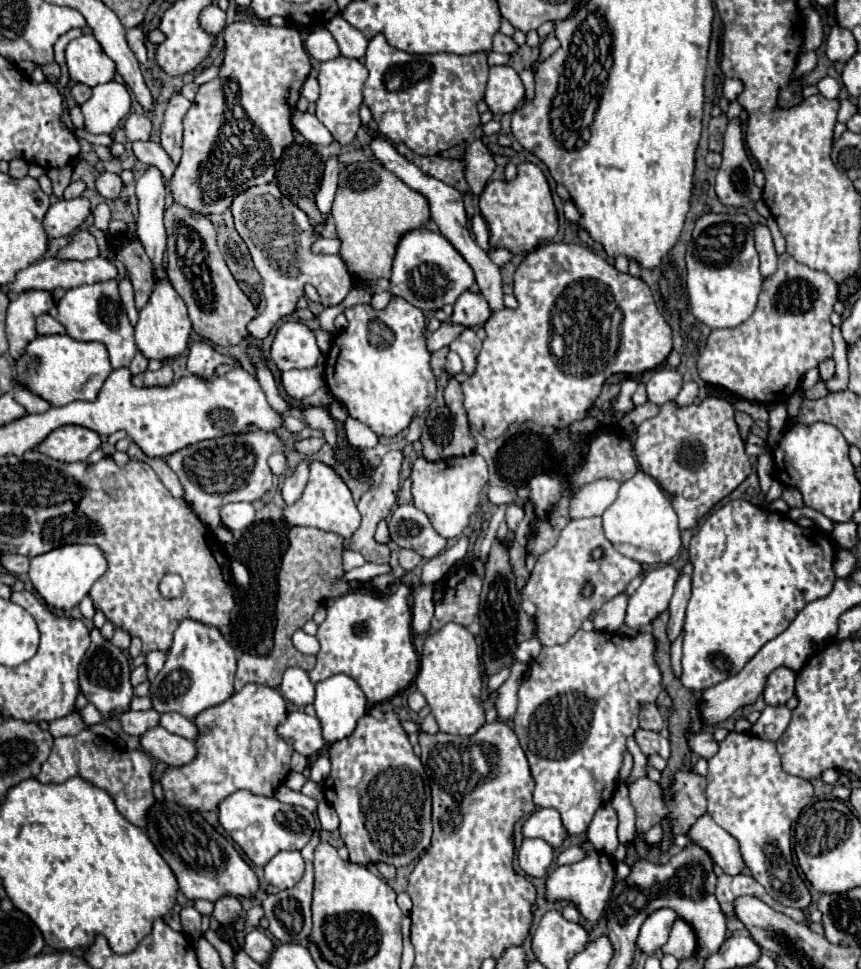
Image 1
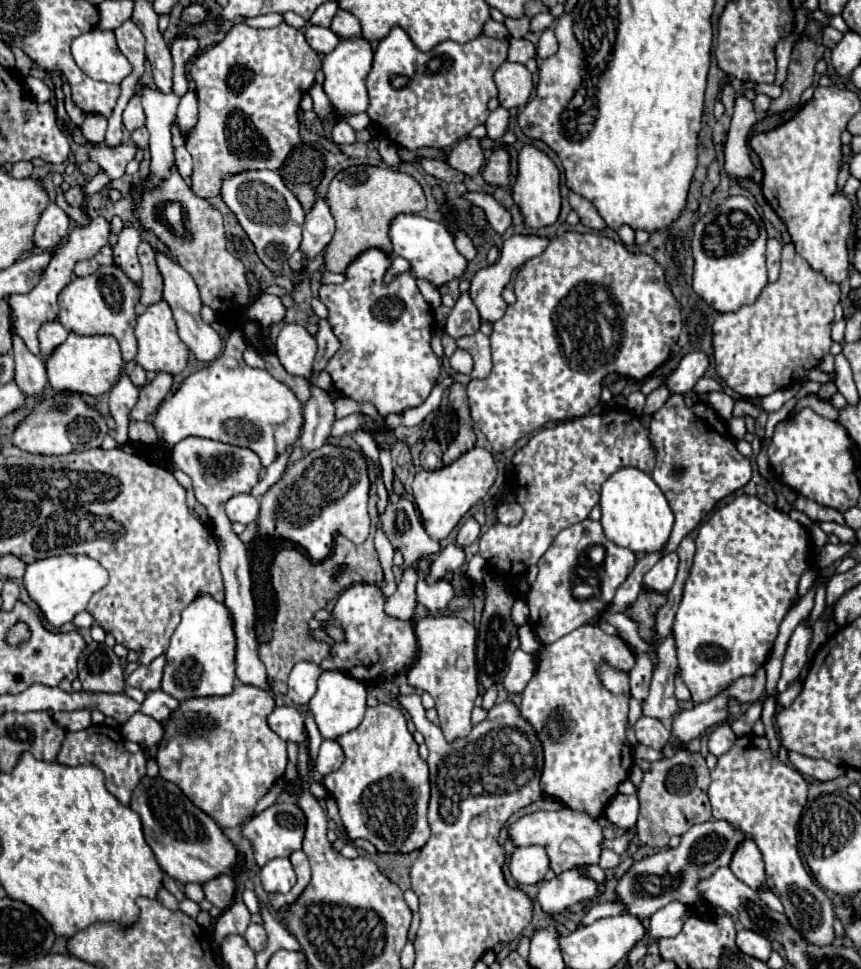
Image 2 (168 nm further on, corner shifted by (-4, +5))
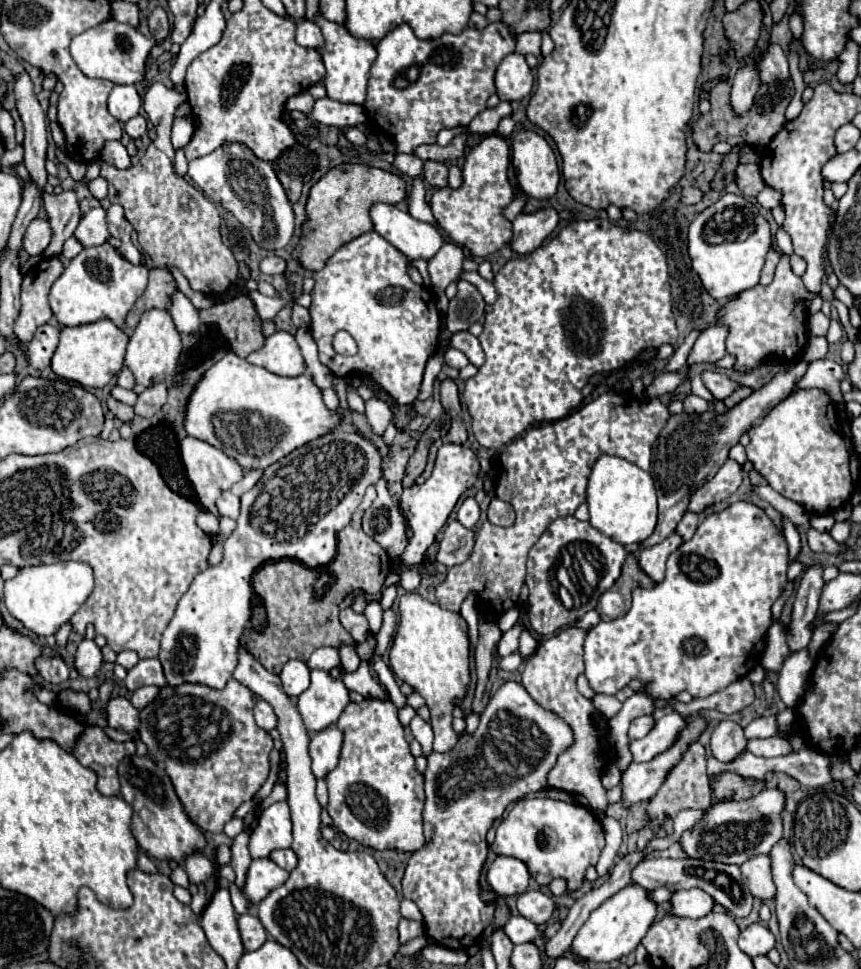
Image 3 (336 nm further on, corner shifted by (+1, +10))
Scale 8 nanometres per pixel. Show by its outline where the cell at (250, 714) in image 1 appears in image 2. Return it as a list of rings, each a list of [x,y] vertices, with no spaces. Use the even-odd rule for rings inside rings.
[[[239,683],[231,695],[225,695],[225,697],[195,697],[195,699],[187,699],[179,705],[179,709],[163,723],[165,727],[165,739],[163,743],[159,745],[159,751],[157,751],[157,763],[159,763],[159,775],[171,783],[175,783],[199,809],[203,809],[209,817],[213,817],[221,827],[235,827],[235,825],[241,825],[255,809],[257,801],[271,789],[271,785],[275,781],[279,781],[285,773],[285,767],[287,767],[287,743],[283,739],[279,739],[279,735],[275,735],[267,723],[267,715],[271,715],[271,711],[275,709],[275,697],[261,689],[261,687],[251,687],[251,685],[245,685],[245,683]]]

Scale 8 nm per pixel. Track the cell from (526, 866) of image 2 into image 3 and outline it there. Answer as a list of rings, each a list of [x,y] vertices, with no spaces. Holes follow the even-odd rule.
[[[498,856],[486,874],[488,886],[498,896],[516,896],[522,894],[528,888],[528,868],[522,860],[510,858],[510,856]]]

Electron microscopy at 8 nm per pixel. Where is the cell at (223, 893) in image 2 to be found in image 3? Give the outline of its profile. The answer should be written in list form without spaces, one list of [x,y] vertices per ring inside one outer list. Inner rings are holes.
[[[192,852],[190,856],[186,856],[182,866],[192,884],[204,884],[214,874],[214,864],[202,852]]]

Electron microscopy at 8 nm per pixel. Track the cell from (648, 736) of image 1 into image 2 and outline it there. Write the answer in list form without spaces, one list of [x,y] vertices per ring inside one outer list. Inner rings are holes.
[[[641,717],[635,723],[635,735],[639,739],[639,743],[653,747],[653,749],[663,749],[671,737],[671,733],[663,727],[663,723],[659,719],[651,719],[651,717]]]

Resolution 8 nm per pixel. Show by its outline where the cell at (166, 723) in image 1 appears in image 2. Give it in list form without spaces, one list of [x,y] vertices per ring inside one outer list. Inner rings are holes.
[[[151,691],[141,705],[141,713],[149,715],[161,723],[167,721],[177,709],[179,709],[179,701],[163,691]]]

